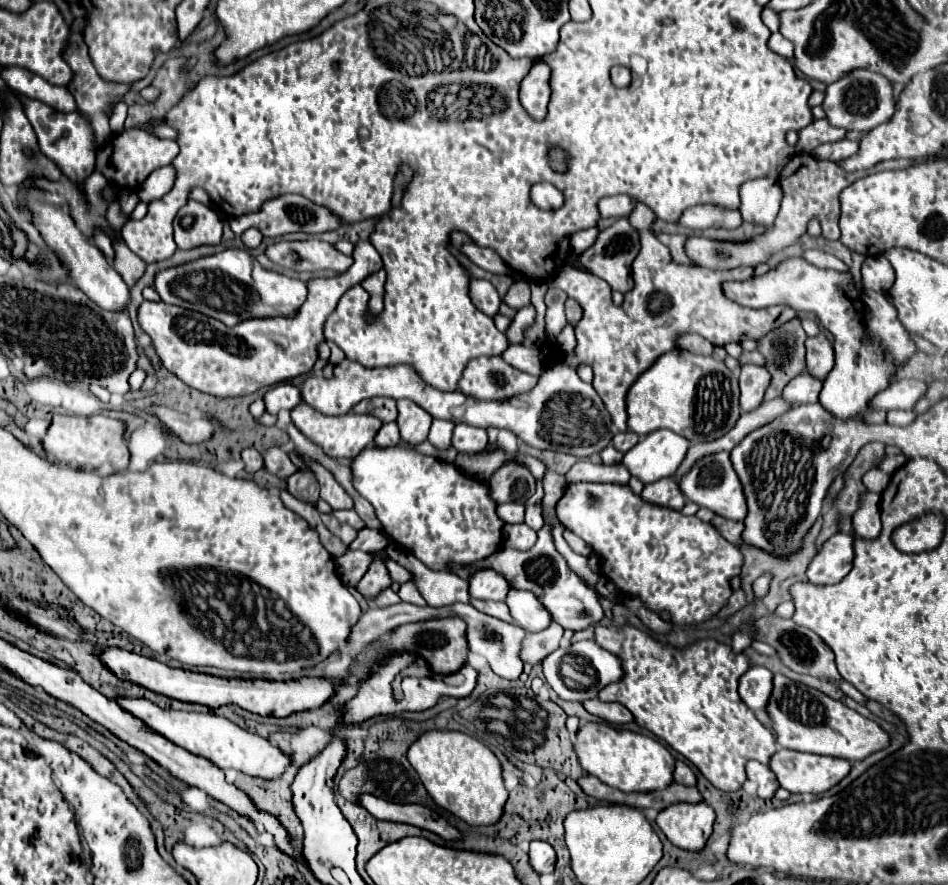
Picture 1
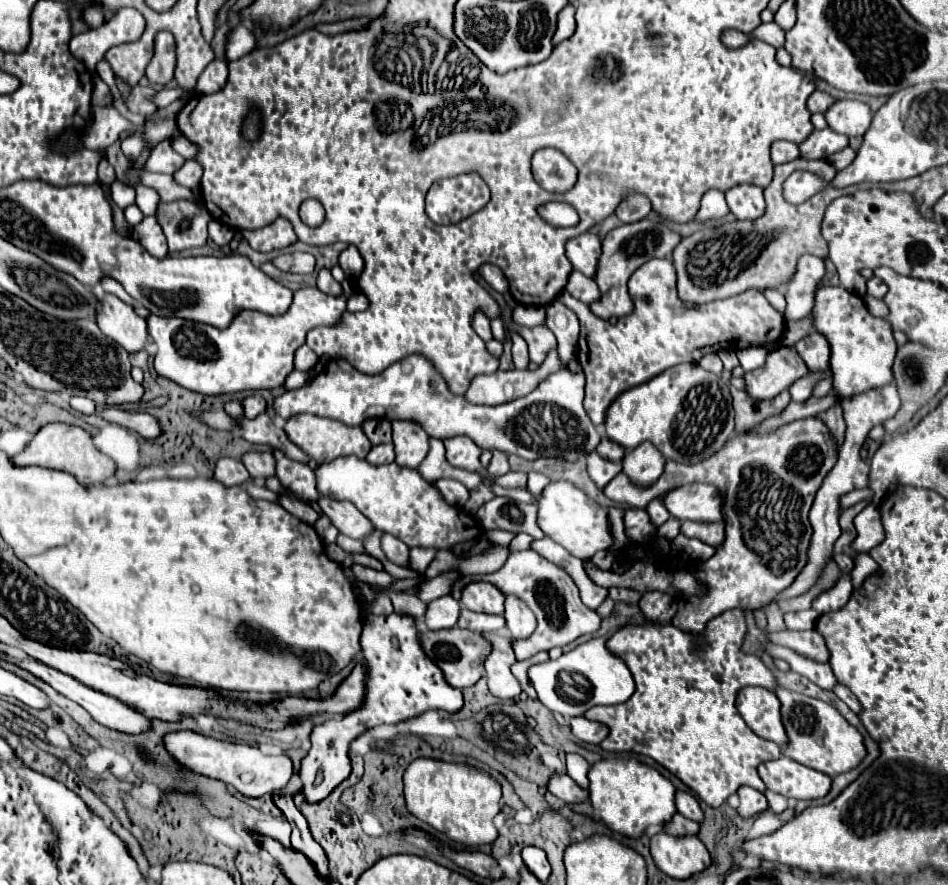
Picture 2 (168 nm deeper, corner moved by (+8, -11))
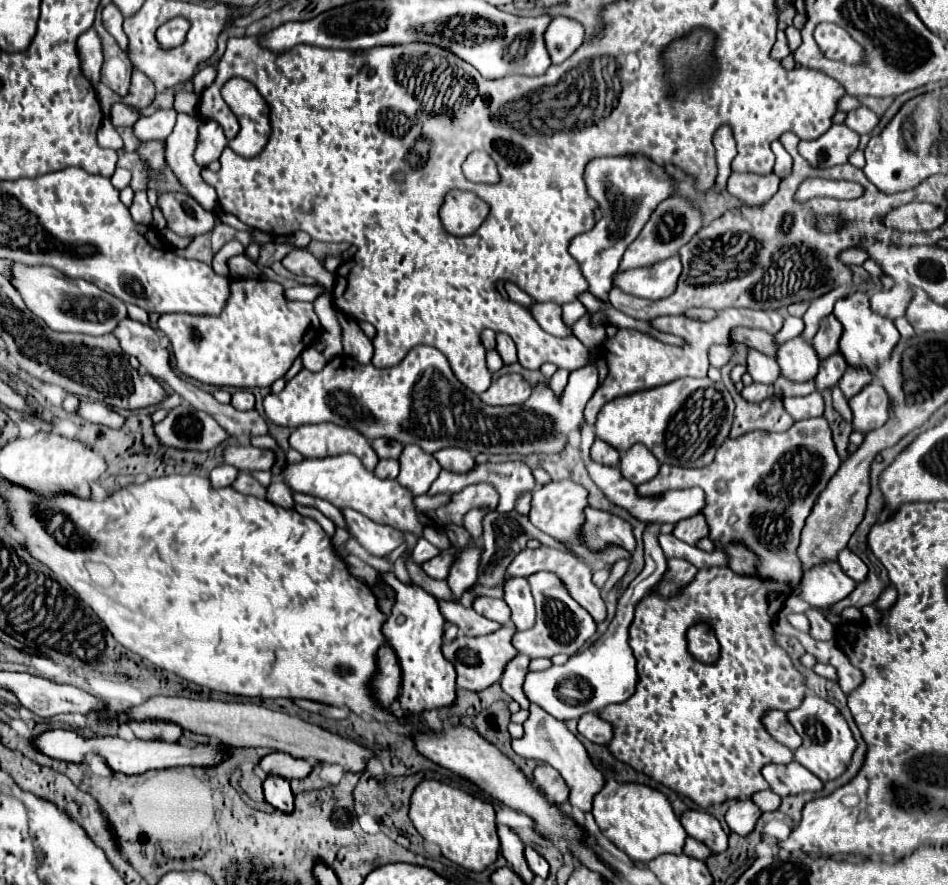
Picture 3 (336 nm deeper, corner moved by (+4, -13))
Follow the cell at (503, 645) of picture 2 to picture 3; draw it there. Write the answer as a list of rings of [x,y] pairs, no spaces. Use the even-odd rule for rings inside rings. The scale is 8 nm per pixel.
[[[517,654],[507,666],[505,672],[501,676],[501,688],[505,694],[509,694],[515,702],[519,702],[520,708],[527,708],[530,705],[529,700],[523,694],[523,680],[527,674],[527,666],[529,666],[529,658],[525,654]]]

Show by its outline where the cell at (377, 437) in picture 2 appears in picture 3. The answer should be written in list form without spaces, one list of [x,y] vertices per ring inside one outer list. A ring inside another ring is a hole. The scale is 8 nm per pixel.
[[[375,438],[373,442],[373,450],[377,452],[379,458],[399,458],[403,444],[395,442],[395,440],[387,440],[387,438]]]

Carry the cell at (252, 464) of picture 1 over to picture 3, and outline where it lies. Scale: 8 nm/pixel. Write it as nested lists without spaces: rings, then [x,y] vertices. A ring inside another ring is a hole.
[[[221,464],[221,466],[211,470],[211,484],[215,488],[225,488],[225,486],[231,486],[237,476],[239,476],[239,470],[235,466]]]

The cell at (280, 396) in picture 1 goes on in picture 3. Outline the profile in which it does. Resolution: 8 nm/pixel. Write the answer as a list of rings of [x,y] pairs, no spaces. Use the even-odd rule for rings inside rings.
[[[239,390],[239,392],[233,394],[231,404],[233,404],[237,410],[253,410],[253,408],[255,408],[255,396],[253,396],[249,390]]]

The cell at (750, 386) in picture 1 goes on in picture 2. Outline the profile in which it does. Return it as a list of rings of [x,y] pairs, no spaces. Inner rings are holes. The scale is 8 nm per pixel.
[[[771,348],[765,366],[745,374],[747,394],[757,400],[773,398],[807,374],[809,368],[803,364],[803,358],[795,352],[795,348]]]

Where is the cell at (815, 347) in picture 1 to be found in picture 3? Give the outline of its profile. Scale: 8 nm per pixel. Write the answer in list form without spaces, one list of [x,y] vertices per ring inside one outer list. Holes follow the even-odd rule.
[[[831,314],[827,318],[823,318],[819,332],[813,338],[813,348],[817,352],[817,356],[823,360],[831,354],[837,354],[839,350],[839,338],[841,338],[843,328],[839,326],[839,320]]]

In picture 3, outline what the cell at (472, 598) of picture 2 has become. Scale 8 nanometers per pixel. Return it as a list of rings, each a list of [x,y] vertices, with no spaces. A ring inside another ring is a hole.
[[[487,596],[475,598],[473,608],[475,608],[481,616],[485,616],[485,618],[489,618],[489,620],[495,620],[495,622],[501,622],[501,624],[505,624],[505,622],[509,620],[509,614],[511,614],[505,600],[495,600],[495,598],[487,598]]]

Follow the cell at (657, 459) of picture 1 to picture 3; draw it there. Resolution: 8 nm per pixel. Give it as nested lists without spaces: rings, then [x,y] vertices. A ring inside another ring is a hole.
[[[635,444],[621,456],[621,472],[635,486],[655,478],[659,468],[659,460],[655,460],[651,450],[647,450],[647,446],[643,444]]]

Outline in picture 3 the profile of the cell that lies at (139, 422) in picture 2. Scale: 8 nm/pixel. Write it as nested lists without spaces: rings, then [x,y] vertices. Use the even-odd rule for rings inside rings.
[[[81,402],[77,414],[93,424],[103,424],[109,428],[121,428],[125,424],[125,418],[121,414],[103,406],[101,402]]]

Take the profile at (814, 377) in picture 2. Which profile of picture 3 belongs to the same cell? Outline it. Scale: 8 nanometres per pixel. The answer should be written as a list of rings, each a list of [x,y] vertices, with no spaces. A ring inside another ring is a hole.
[[[837,352],[825,360],[821,360],[821,366],[819,366],[819,374],[815,376],[815,386],[817,386],[817,392],[823,392],[825,388],[833,388],[843,372],[847,370],[847,364],[843,362],[843,356]]]

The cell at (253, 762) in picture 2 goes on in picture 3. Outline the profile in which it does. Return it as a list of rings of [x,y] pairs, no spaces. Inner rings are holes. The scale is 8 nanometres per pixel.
[[[271,752],[259,760],[259,768],[265,772],[265,776],[281,776],[285,780],[293,778],[305,778],[311,772],[311,764],[303,758],[293,758],[291,754],[283,752]]]

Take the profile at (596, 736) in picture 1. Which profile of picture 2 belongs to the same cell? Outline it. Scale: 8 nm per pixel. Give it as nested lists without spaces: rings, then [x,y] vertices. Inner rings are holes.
[[[607,758],[589,770],[589,800],[597,810],[599,820],[625,838],[641,838],[649,826],[663,828],[675,816],[675,788],[655,768],[637,762],[635,758]]]

